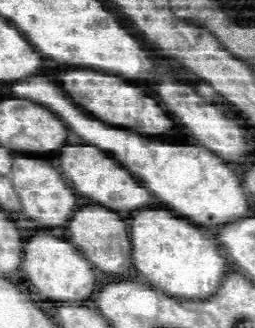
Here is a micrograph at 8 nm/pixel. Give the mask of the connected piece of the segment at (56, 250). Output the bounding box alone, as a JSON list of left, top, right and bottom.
[22,237,98,301]

